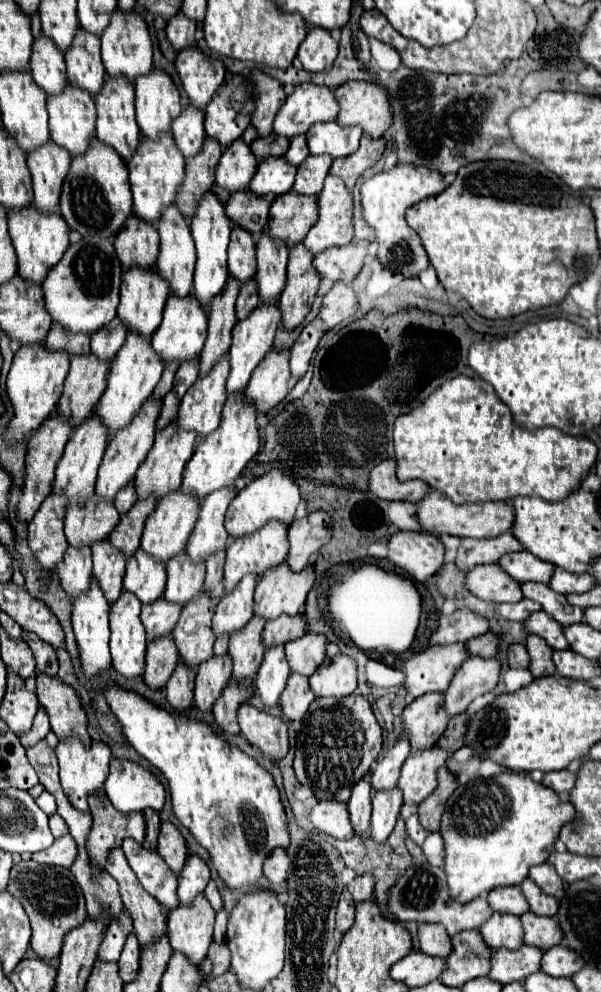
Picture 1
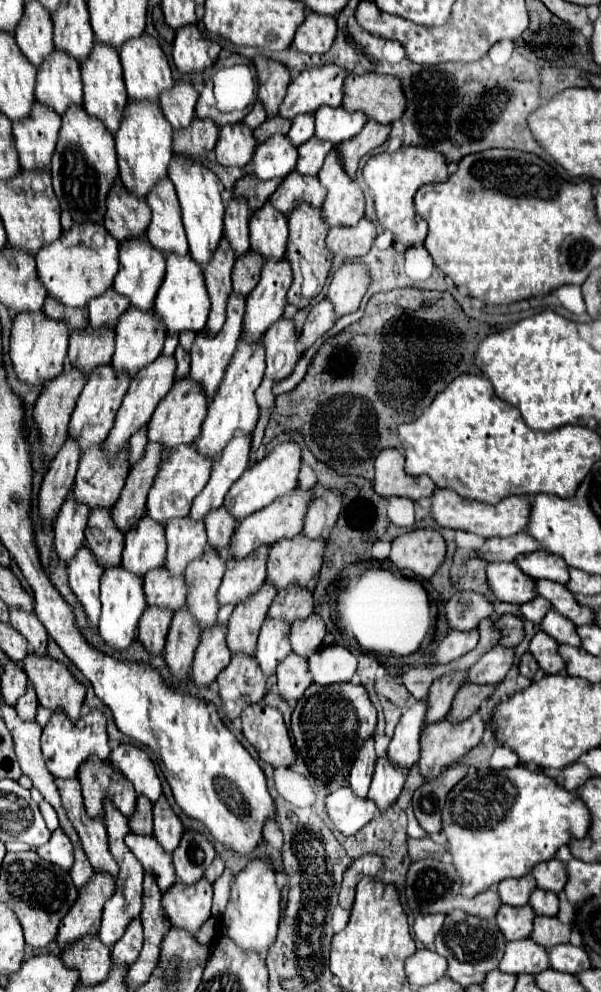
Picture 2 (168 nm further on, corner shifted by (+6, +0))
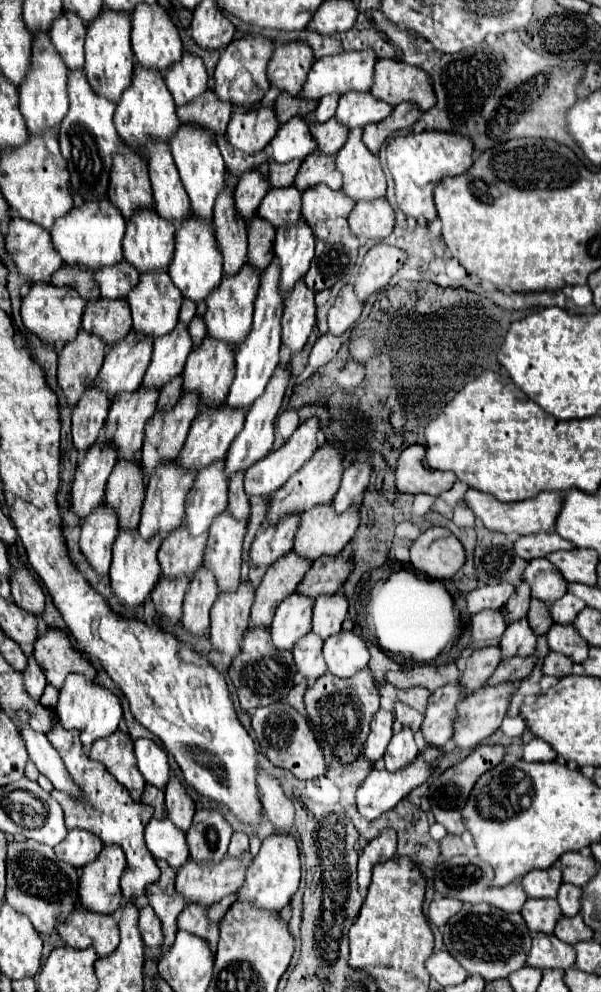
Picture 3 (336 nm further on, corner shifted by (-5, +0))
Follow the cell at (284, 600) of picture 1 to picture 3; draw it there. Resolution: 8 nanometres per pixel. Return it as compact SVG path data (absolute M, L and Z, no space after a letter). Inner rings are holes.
M332 502L314 506L312 510L302 514L302 524L300 524L300 530L298 530L296 538L294 538L294 552L302 554L304 558L310 558L310 560L316 560L322 554L338 554L352 540L358 526L360 526L360 510L358 510L356 504L352 504L342 514L334 512Z

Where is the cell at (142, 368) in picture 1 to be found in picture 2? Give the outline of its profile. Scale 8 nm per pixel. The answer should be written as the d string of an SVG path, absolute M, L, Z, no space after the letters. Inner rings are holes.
M129 308L123 314L123 320L119 320L119 328L115 328L115 354L113 354L113 370L119 374L127 374L129 378L135 378L139 370L147 368L151 362L155 362L163 352L165 332L159 328L159 320L155 320L153 310L151 312L135 312L135 308Z

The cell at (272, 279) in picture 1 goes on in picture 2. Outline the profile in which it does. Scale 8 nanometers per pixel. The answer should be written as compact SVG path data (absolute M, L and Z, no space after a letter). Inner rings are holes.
M267 202L249 220L251 250L263 260L283 260L287 248L287 218Z

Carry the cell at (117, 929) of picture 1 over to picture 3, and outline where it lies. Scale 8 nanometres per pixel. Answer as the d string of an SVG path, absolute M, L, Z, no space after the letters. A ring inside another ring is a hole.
M56 716L52 720L52 728L46 732L46 736L48 736L50 744L62 756L72 780L82 790L82 796L70 796L66 792L52 790L52 796L60 802L60 806L64 810L66 826L70 830L72 828L88 830L88 832L100 836L100 840L104 844L122 846L122 850L126 854L126 862L128 862L126 870L122 874L122 894L124 894L124 900L138 900L140 896L144 896L146 884L152 884L160 876L160 868L156 866L154 856L150 854L150 850L144 844L144 828L146 828L148 820L152 818L154 808L150 808L148 804L142 804L142 802L134 802L130 798L130 794L126 792L126 788L122 788L122 784L118 784L114 780L114 776L110 776L102 764L98 764L86 756L78 732L62 728L62 724L58 722Z

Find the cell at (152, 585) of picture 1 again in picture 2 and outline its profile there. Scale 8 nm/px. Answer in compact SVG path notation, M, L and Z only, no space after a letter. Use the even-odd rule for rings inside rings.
M143 516L139 524L125 534L121 566L137 574L139 578L145 578L147 572L163 568L165 550L165 528L159 528L159 524L151 524L151 520Z

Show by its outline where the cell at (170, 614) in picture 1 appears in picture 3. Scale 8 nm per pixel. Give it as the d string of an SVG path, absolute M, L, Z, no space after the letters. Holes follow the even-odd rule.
M180 524L170 532L170 536L164 538L158 560L162 566L162 574L166 576L180 576L188 574L192 578L192 572L198 570L204 558L204 548L206 548L208 532L202 536L190 536L186 524Z

